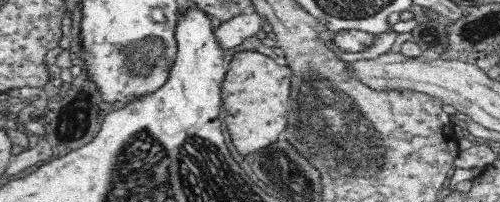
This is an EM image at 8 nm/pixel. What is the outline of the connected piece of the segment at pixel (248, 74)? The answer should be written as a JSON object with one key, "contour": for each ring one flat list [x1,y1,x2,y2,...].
{"contour":[[239,50,233,55,233,59,229,63,229,71,226,72,220,89,224,112,227,113,227,128,239,153,245,155,245,153,257,151,257,149,273,143,277,139,279,131,283,131,287,127,288,115,292,109,292,73,290,67,283,61,267,57,261,51]]}

